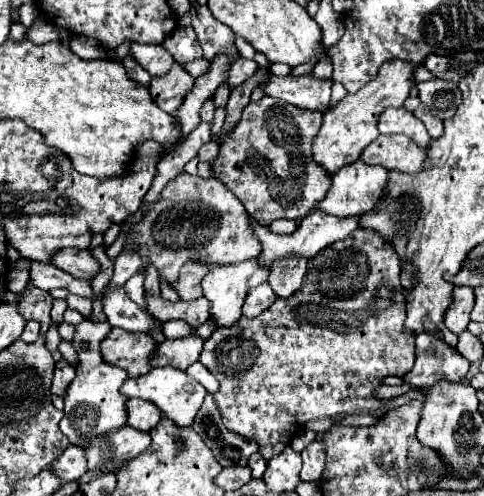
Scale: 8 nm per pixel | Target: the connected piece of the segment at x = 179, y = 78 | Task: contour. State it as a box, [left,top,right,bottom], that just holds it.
[149,64,195,114]

